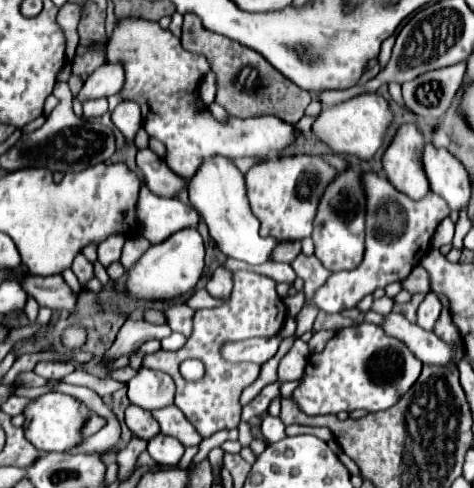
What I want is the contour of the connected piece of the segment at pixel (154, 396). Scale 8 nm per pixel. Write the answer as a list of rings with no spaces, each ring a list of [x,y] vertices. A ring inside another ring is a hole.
[[[139,367],[137,375],[127,381],[129,401],[143,409],[159,409],[173,403],[173,379],[167,373]]]

